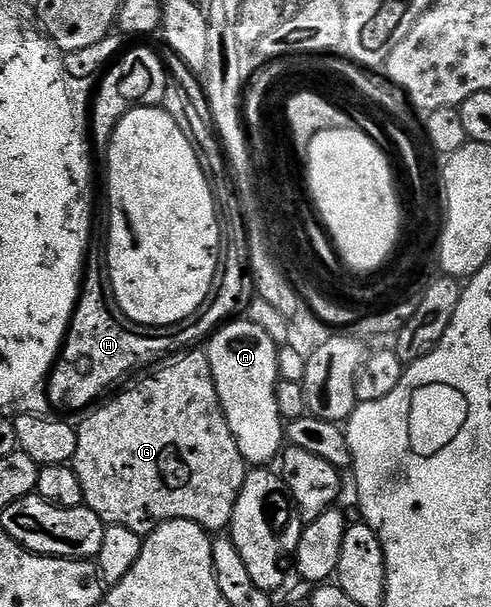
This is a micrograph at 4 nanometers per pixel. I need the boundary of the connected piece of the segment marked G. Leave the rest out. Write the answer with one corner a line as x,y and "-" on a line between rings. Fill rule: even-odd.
190,349
174,362
178,361
179,363
164,368
159,375
154,375
151,379
136,384
131,391
116,396
111,403
103,402
101,406
94,409
99,409
99,411
91,410
85,416
87,419
83,423
77,424
78,440
76,441
76,453
72,460
72,466
76,477
80,477
80,489
84,489
85,506
91,507
109,526
132,529
132,533
143,537
149,535
159,523
167,523
173,519
192,521
203,527
208,533
218,533
229,528
230,518
236,509
236,501
240,497
240,489
244,485
248,470
248,464
237,447
237,439
233,435
232,429
229,428
228,421
225,420
225,413
222,412
220,397
217,396
216,385
213,383
212,365
209,364
207,352
202,349

